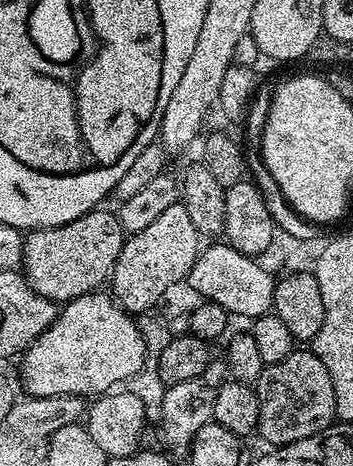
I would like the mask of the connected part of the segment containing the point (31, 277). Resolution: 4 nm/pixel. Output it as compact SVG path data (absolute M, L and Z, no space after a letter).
M102 210L84 213L84 217L76 217L76 221L68 221L68 225L41 227L23 238L20 271L26 278L26 284L36 293L40 293L40 297L48 297L55 305L65 305L71 299L97 292L101 288L98 286L101 283L103 286L109 280L116 265L116 257L120 257L124 232L115 212Z

